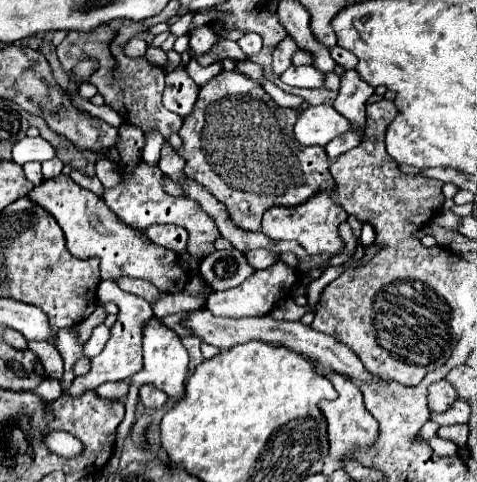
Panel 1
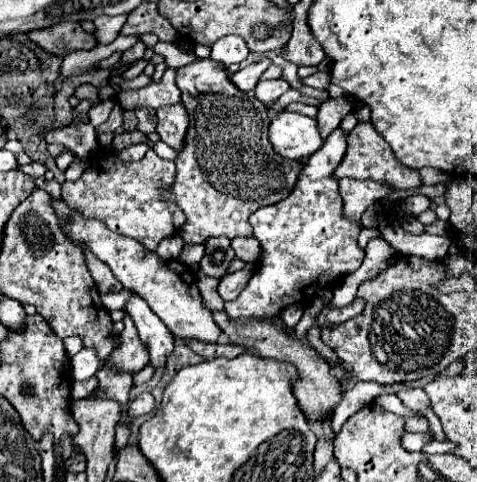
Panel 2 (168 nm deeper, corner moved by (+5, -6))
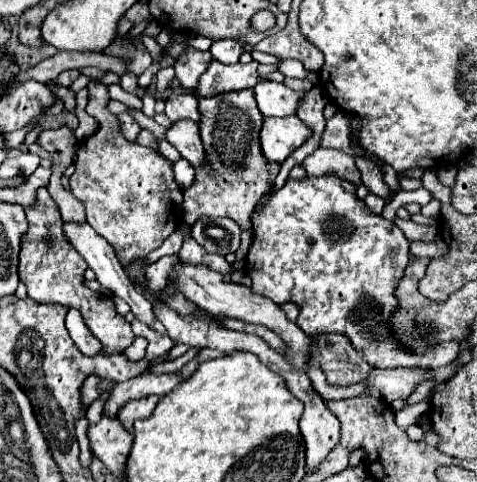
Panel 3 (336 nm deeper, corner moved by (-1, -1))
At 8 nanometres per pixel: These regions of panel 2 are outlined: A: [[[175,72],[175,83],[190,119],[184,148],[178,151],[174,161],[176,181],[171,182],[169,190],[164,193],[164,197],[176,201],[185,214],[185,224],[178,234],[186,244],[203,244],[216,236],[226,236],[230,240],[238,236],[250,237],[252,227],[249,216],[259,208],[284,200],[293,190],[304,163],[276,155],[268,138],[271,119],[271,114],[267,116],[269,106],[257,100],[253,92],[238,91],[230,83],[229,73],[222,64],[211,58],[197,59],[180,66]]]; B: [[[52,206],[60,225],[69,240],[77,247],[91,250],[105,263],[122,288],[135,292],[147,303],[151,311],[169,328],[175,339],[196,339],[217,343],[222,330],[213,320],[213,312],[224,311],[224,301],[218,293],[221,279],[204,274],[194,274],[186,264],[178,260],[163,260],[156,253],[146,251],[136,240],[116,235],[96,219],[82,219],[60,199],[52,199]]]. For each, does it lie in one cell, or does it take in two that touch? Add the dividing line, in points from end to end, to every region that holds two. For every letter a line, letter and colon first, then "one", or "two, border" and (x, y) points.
A: one
B: two, border (196, 275), (195, 280), (199, 293), (203, 303), (211, 313)

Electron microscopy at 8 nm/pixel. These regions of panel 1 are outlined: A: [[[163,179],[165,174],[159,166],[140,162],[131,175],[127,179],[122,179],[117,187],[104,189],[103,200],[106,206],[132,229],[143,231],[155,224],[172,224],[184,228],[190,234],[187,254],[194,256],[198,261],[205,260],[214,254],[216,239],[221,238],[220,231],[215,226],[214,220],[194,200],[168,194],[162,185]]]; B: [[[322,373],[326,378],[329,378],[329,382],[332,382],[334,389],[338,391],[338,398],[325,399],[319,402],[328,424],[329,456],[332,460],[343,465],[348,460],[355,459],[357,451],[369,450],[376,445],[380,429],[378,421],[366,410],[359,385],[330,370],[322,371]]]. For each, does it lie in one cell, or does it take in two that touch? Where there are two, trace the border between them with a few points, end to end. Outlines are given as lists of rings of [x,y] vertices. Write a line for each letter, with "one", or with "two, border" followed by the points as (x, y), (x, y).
A: one
B: one

